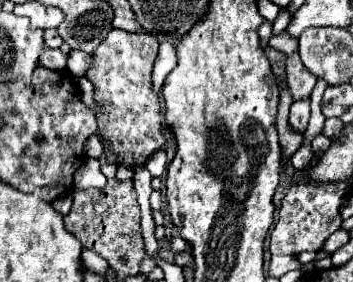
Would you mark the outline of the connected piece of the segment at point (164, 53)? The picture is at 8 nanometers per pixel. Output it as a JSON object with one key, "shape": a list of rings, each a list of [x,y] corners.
{"shape":[[[162,41],[160,43],[160,53],[156,57],[156,65],[154,65],[154,89],[156,93],[160,93],[160,87],[164,85],[164,79],[168,77],[168,73],[176,67],[176,47],[170,41]]]}

